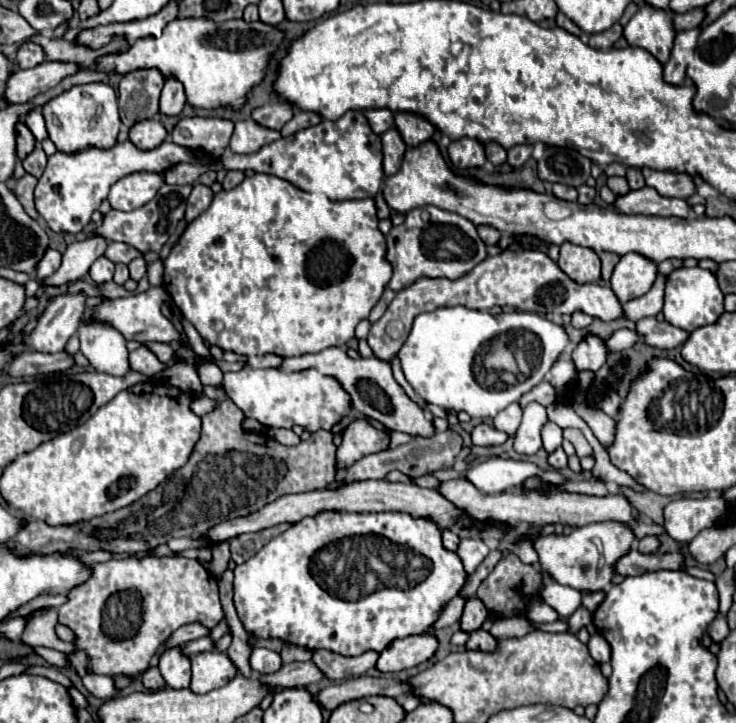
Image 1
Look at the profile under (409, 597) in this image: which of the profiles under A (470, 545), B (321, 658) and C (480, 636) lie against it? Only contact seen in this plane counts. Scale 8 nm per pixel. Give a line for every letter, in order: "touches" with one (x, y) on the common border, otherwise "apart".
A: touches (461, 562)
B: touches (345, 654)
C: apart

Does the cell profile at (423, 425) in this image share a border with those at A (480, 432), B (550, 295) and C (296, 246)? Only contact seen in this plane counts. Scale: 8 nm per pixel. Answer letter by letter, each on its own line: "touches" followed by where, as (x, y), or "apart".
A: apart
B: touches (381, 360)
C: touches (315, 352)

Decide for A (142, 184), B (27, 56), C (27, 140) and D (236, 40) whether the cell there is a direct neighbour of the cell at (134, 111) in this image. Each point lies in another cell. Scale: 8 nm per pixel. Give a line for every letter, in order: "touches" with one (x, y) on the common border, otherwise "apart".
A: apart
B: apart
C: apart
D: touches (148, 66)

